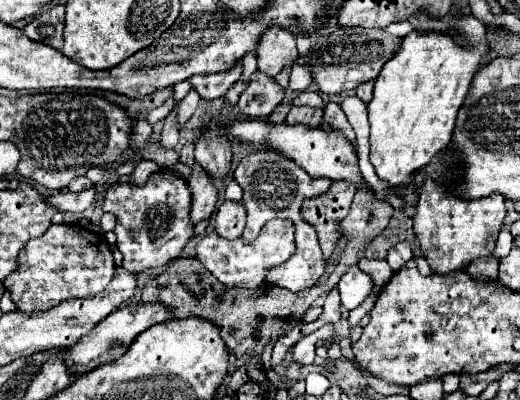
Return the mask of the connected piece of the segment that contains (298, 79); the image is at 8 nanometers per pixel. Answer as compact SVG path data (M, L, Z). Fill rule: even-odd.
M295 63L295 65L291 67L289 89L301 93L301 91L305 91L309 85L311 85L311 77L309 77L309 69L307 69L307 65L299 65L299 63Z

